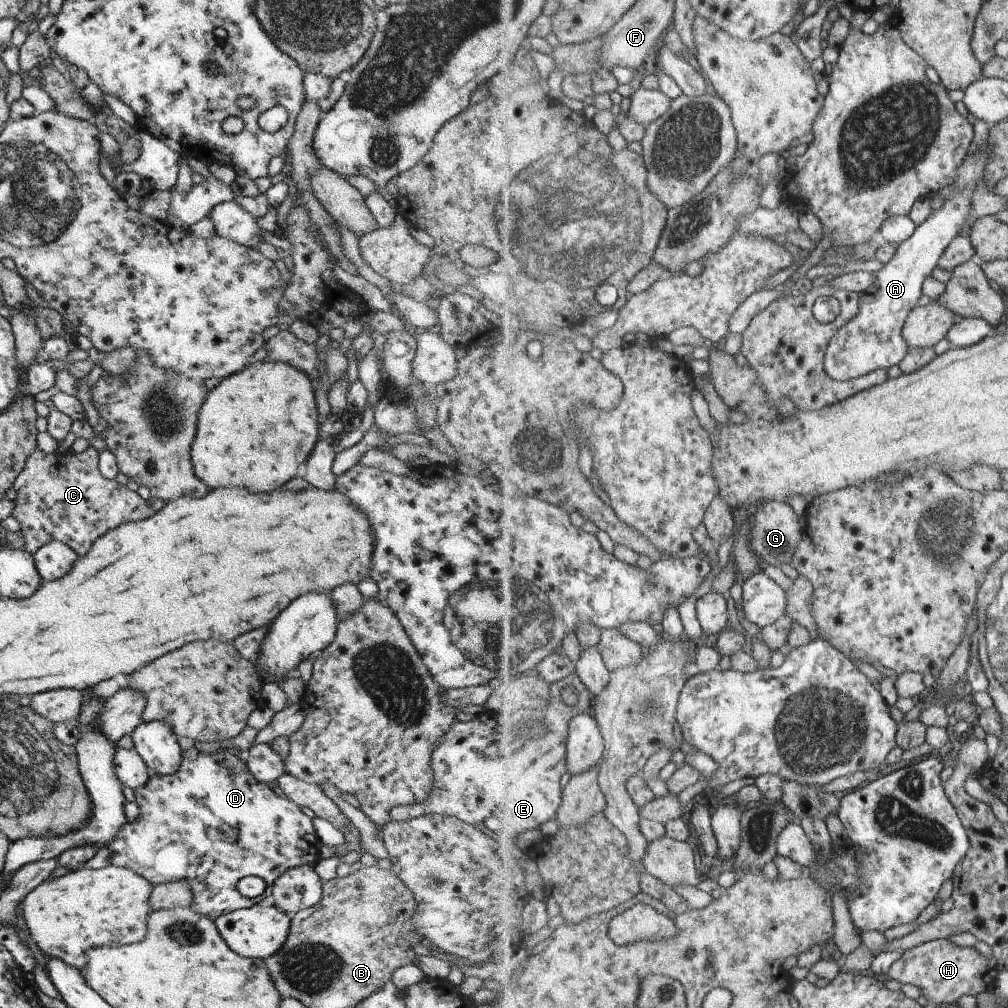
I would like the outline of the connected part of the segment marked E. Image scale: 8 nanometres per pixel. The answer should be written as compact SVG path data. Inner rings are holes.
M572 672L567 678L551 684L550 688L550 701L548 702L547 710L543 714L547 722L547 730L540 740L538 738L534 738L523 741L521 736L519 736L519 730L517 730L517 727L513 727L513 730L511 730L511 728L503 728L503 730L501 730L496 724L496 713L491 711L484 710L481 714L475 715L473 719L468 722L460 723L455 720L455 722L446 730L446 733L443 736L440 736L437 746L431 753L430 767L432 768L432 788L430 789L430 794L423 802L417 803L416 805L393 807L389 810L391 820L403 822L420 816L437 813L440 815L449 815L450 817L458 818L460 821L466 822L471 826L476 826L482 833L485 834L495 834L501 838L515 838L520 841L527 841L534 838L539 826L541 826L541 824L545 824L545 822L549 822L551 819L556 819L558 810L562 806L564 788L561 788L561 778L565 776L565 772L568 772L568 736L570 735L570 722L578 714L591 712L594 707L593 700L595 698L591 690L589 690L588 686L576 672ZM571 685L573 685L580 694L580 701L576 705L566 705L562 701L563 689Z

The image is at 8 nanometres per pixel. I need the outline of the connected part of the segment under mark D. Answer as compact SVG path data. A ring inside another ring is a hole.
M195 747L180 752L180 765L173 774L168 775L150 775L143 786L134 791L135 803L138 804L139 815L130 823L125 823L116 834L116 837L105 847L111 854L110 864L118 867L125 867L132 870L135 874L144 878L149 884L185 881L192 894L192 905L190 909L198 915L210 918L214 921L219 915L229 913L237 909L246 909L261 902L271 894L271 885L273 881L286 870L299 865L314 865L319 860L321 841L317 835L314 835L311 819L308 818L299 807L289 799L280 798L273 793L273 789L267 788L263 783L256 781L251 774L246 771L246 765L237 759L231 752L225 750L215 751L214 753L205 753L198 751ZM243 876L259 876L266 884L262 895L252 899L241 896L235 889L235 884Z

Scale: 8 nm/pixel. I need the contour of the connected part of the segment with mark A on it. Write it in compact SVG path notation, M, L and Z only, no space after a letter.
M990 140L982 147L979 156L967 156L953 184L956 193L946 200L939 209L920 224L914 235L901 244L892 259L877 272L874 283L866 294L862 294L861 310L851 322L848 322L829 343L829 350L824 360L824 367L831 378L852 382L856 378L872 373L882 368L891 368L907 356L909 343L905 340L902 330L908 321L909 313L919 304L921 294L924 294L925 281L938 267L941 256L953 239L961 234L963 225L967 222L971 210L971 194L977 186L977 180L983 178L991 152Z

